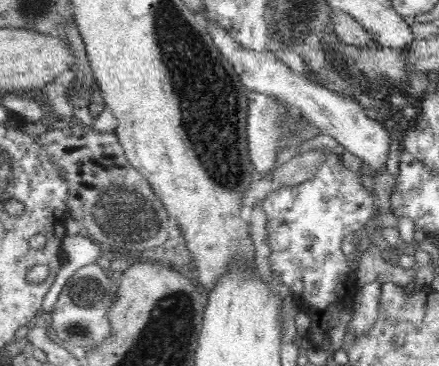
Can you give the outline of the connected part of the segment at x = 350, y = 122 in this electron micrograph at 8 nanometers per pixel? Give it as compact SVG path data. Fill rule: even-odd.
M204 18L206 20L205 28L215 41L221 55L231 61L245 87L273 96L275 99L280 99L300 109L308 122L334 137L347 151L366 162L373 171L378 171L380 167L386 166L388 151L390 151L390 136L386 128L382 126L382 122L368 117L362 106L351 100L350 97L340 96L301 74L293 73L278 58L278 53L272 52L272 48L266 51L247 50L241 43L235 42L230 34L222 29L222 26L218 26L218 22L214 22L212 18Z

